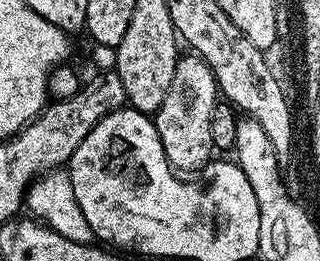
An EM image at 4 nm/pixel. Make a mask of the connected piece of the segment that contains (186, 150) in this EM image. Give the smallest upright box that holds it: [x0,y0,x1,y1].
[153,54,217,174]

